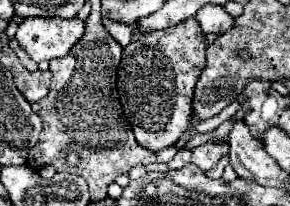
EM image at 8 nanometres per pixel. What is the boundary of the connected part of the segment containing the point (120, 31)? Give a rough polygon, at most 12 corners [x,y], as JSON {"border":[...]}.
{"border":[[103,17],[108,33],[124,48],[132,38],[130,26]]}

